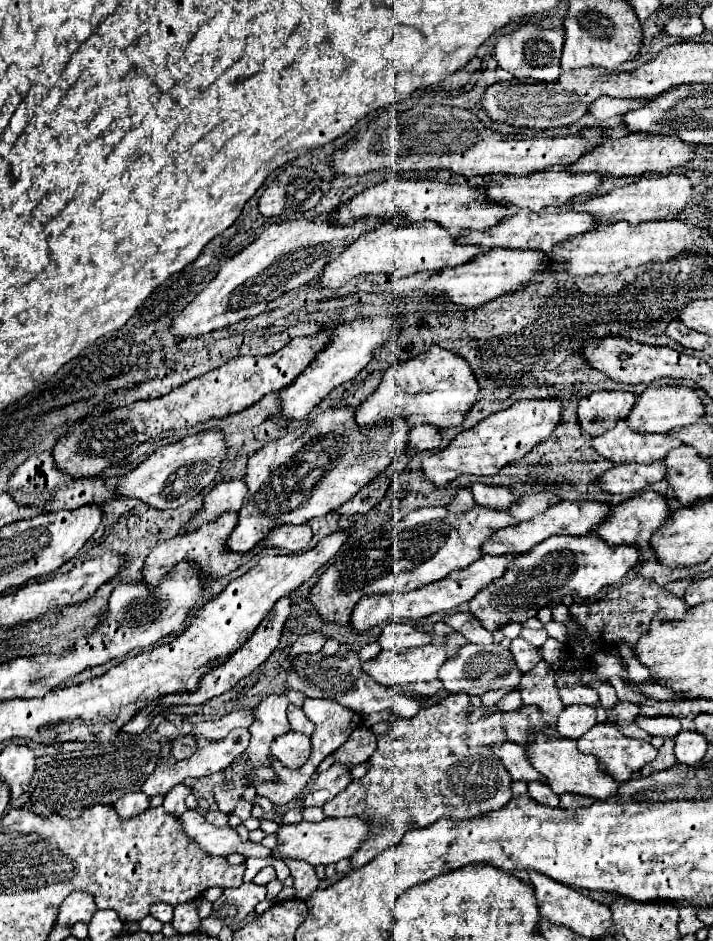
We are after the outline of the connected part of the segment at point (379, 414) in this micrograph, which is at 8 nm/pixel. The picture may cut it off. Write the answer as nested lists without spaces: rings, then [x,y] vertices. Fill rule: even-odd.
[[[431,345],[425,353],[391,367],[375,393],[357,407],[355,419],[359,425],[377,425],[385,419],[405,419],[411,427],[429,423],[441,429],[461,425],[469,409],[475,405],[477,395],[479,383],[467,359],[439,345]]]

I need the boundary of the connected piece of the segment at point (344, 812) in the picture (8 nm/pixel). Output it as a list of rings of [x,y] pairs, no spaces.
[[[455,693],[443,699],[443,703],[437,703],[435,707],[427,707],[423,711],[411,718],[389,717],[391,731],[387,735],[377,737],[377,749],[373,757],[367,761],[369,763],[369,773],[357,781],[351,781],[347,789],[343,789],[339,795],[335,795],[325,807],[325,817],[349,817],[349,815],[359,815],[365,819],[375,819],[375,833],[365,841],[359,851],[351,857],[353,867],[363,867],[369,863],[373,857],[377,857],[381,851],[387,847],[395,845],[401,841],[405,831],[417,829],[417,827],[427,827],[435,823],[441,817],[449,819],[471,819],[479,817],[489,811],[497,811],[505,807],[511,801],[511,775],[503,767],[501,759],[495,757],[493,745],[496,742],[507,740],[502,727],[504,712],[495,713],[491,719],[479,719],[471,721],[471,713],[467,711],[469,707],[469,695],[467,693]]]

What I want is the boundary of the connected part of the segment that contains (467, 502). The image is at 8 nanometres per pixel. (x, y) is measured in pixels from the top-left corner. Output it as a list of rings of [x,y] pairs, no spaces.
[[[461,487],[461,489],[457,489],[457,491],[455,491],[455,495],[453,495],[451,503],[447,505],[447,509],[457,513],[457,511],[469,511],[473,505],[475,505],[475,501],[473,501],[471,491],[469,491],[467,487]]]

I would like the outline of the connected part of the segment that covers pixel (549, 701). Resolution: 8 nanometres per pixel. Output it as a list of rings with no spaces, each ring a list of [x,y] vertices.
[[[539,661],[537,667],[533,667],[531,671],[521,675],[521,697],[525,705],[537,705],[541,707],[541,711],[559,717],[561,711],[565,709],[561,697],[559,697],[559,689],[555,685],[557,681],[557,671],[553,669],[553,665],[549,665],[547,661]]]

